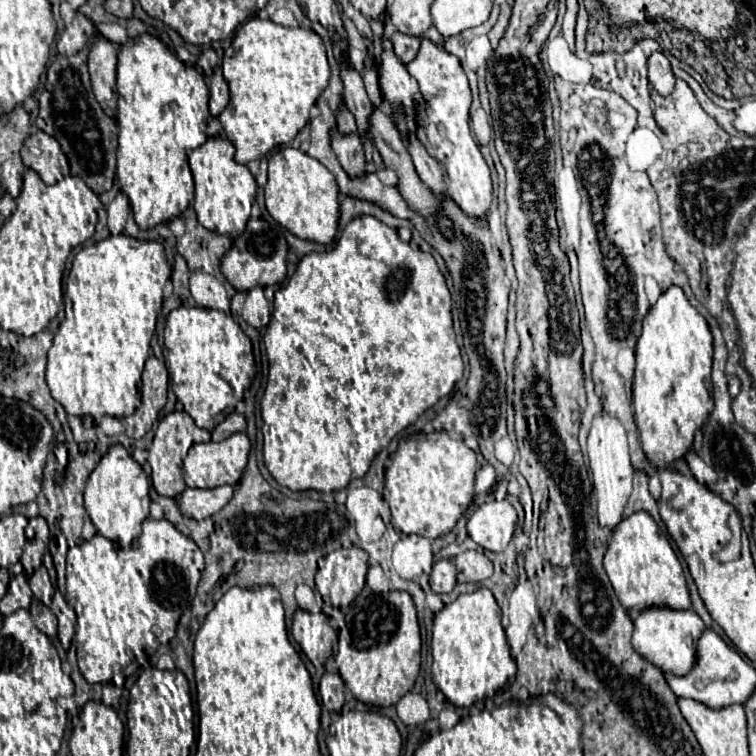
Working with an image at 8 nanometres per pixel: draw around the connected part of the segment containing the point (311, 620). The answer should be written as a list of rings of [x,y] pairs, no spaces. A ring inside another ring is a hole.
[[[298,609],[294,615],[292,637],[314,665],[326,663],[334,651],[334,641],[338,639],[324,613],[308,613],[304,609]]]

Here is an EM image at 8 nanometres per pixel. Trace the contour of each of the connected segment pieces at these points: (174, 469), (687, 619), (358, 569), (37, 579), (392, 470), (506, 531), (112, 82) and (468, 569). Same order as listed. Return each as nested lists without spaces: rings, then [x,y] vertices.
[[[172,411],[158,423],[156,433],[154,433],[154,443],[148,449],[148,463],[151,466],[150,480],[158,495],[178,497],[186,489],[186,483],[182,477],[183,460],[192,445],[208,441],[210,441],[210,433],[206,429],[197,427],[188,413],[184,411]]]
[[[644,609],[634,619],[634,637],[632,645],[634,649],[650,663],[654,663],[662,673],[672,675],[688,675],[694,669],[696,659],[696,645],[698,639],[706,631],[704,621],[694,611],[672,611],[672,609]]]
[[[355,546],[337,549],[327,555],[324,567],[318,570],[315,576],[316,589],[333,607],[345,608],[364,589],[366,571],[368,571],[368,553],[364,549]]]
[[[44,565],[30,577],[30,587],[32,587],[34,597],[38,597],[44,605],[50,605],[52,595],[54,595],[54,585],[52,585],[50,575]]]
[[[446,431],[416,434],[401,439],[386,469],[384,499],[392,511],[392,525],[402,533],[436,539],[454,529],[474,499],[476,453]]]
[[[488,501],[468,519],[468,533],[482,549],[504,551],[516,525],[518,515],[508,501]]]
[[[96,37],[90,41],[88,69],[92,77],[92,91],[106,115],[116,117],[116,49],[104,39]]]
[[[464,551],[454,557],[454,565],[458,569],[460,583],[478,583],[492,575],[492,561],[484,555],[484,551]]]

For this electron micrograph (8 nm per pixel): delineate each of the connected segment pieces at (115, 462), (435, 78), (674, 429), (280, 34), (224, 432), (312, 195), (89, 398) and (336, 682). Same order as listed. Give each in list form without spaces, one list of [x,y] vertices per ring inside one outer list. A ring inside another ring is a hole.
[[[120,443],[112,445],[90,473],[84,491],[84,505],[96,531],[118,545],[130,545],[140,535],[140,525],[148,517],[148,489],[148,475],[142,471],[142,467]]]
[[[420,37],[420,49],[414,61],[406,65],[406,71],[418,81],[418,89],[422,95],[420,105],[416,107],[418,127],[424,131],[432,151],[430,155],[440,163],[446,187],[450,197],[472,217],[484,217],[492,201],[492,179],[490,169],[472,139],[468,125],[468,109],[470,109],[470,87],[466,73],[456,55],[444,51],[428,37]]]
[[[672,285],[664,291],[658,303],[648,311],[642,327],[642,335],[636,345],[636,377],[634,377],[634,421],[640,431],[642,449],[656,469],[676,469],[672,461],[684,459],[688,451],[692,451],[696,431],[704,427],[710,411],[714,409],[712,397],[712,335],[706,319],[690,305],[684,291]]]
[[[260,17],[248,19],[238,29],[232,45],[224,51],[222,72],[230,87],[230,103],[218,119],[226,131],[226,137],[236,147],[234,159],[238,163],[262,159],[278,145],[288,145],[308,123],[310,109],[330,79],[330,65],[326,61],[324,43],[318,33],[306,31],[302,27],[282,27],[270,19]]]
[[[234,411],[220,425],[214,427],[212,441],[224,441],[226,437],[230,437],[232,433],[238,433],[238,431],[246,431],[246,419],[244,419],[244,415]]]
[[[284,147],[272,153],[268,161],[266,209],[270,217],[292,231],[300,239],[330,243],[338,231],[338,185],[334,175],[318,163],[318,159],[302,153],[300,149]]]
[[[110,235],[76,253],[64,293],[65,319],[54,335],[46,369],[50,393],[68,415],[90,415],[98,423],[102,415],[120,419],[134,413],[140,403],[140,375],[144,361],[148,359],[158,309],[162,308],[162,289],[168,279],[170,265],[166,261],[164,247],[158,241],[140,241],[130,235]]]
[[[324,673],[320,679],[320,699],[328,711],[340,711],[344,705],[346,685],[338,673]]]

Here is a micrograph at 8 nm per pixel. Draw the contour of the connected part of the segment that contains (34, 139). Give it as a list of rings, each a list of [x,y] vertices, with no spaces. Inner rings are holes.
[[[36,129],[30,133],[22,147],[22,161],[28,169],[34,169],[46,185],[54,185],[70,174],[70,166],[60,144],[54,137]]]

